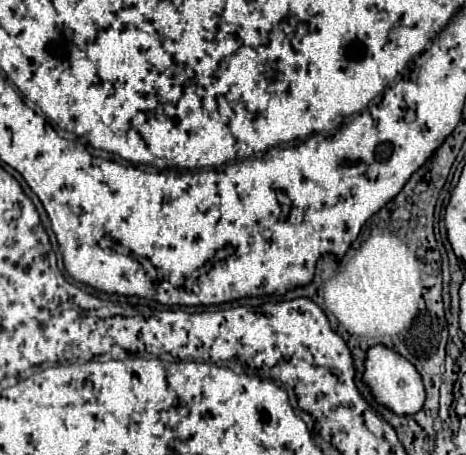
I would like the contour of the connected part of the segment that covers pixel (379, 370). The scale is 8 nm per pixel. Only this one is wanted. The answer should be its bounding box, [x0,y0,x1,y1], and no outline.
[364,345,424,415]

